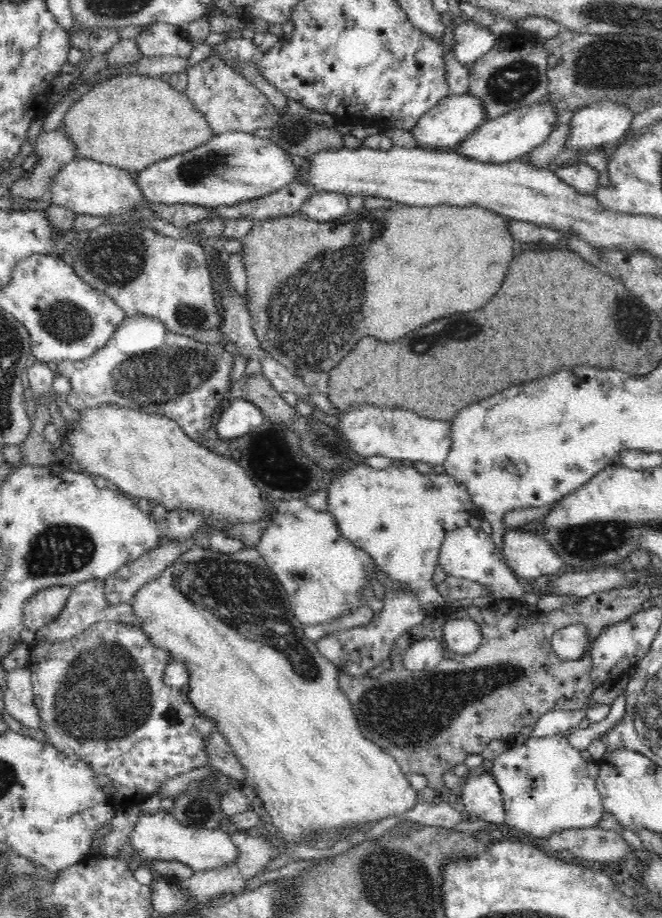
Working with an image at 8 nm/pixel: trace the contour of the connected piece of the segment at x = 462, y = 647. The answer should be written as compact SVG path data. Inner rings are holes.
M470 619L458 623L455 620L446 622L443 626L443 636L446 647L460 655L474 653L483 640L480 626Z

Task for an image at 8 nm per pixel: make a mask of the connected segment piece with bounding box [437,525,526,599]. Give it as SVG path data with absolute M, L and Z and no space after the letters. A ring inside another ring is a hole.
M466 525L464 528L456 528L452 532L448 532L439 550L437 564L447 576L468 579L485 585L495 598L526 598L526 591L507 565L502 550L494 544L492 537L488 537L488 534L484 533L481 528Z

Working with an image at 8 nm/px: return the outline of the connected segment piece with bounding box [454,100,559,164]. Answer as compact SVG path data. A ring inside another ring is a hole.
M544 100L529 106L522 106L519 110L508 115L487 120L480 128L476 128L466 140L462 140L455 147L455 151L466 159L484 163L503 164L517 161L522 155L527 155L534 147L544 144L554 130L557 120L556 110L550 102Z

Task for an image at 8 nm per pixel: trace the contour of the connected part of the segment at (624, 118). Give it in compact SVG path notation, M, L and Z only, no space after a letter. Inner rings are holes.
M612 102L594 104L574 113L570 136L564 148L581 153L616 144L628 137L636 113Z

